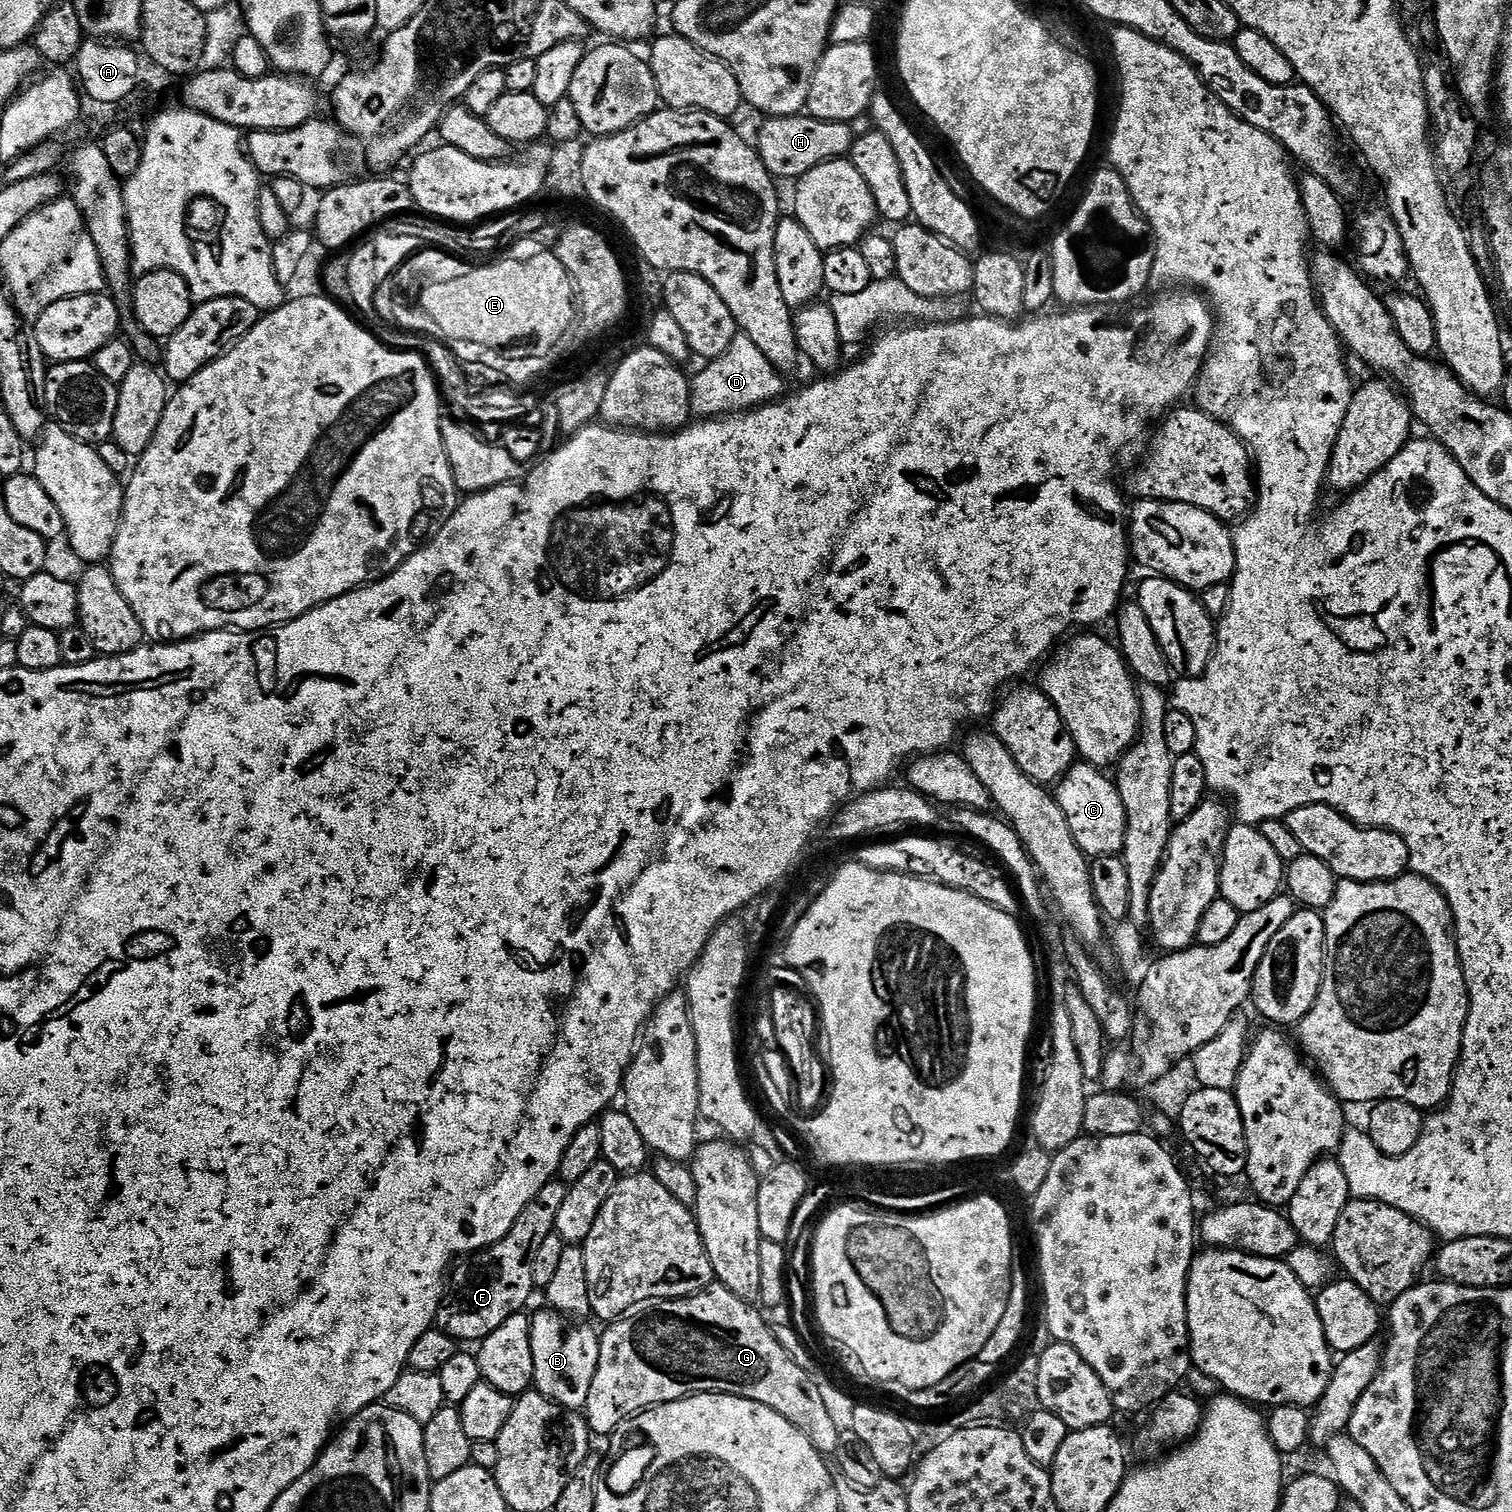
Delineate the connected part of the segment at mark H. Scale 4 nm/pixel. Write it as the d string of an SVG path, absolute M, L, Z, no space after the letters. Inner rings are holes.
M807 114L774 116L761 123L755 149L772 177L795 182L822 162L845 159L852 151L852 129L851 123L820 121Z

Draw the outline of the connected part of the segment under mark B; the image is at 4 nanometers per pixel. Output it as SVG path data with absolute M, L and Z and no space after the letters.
M543 1311L530 1316L530 1350L534 1350L532 1383L535 1391L565 1410L582 1410L586 1406L586 1398L590 1398L590 1386L594 1386L594 1374L598 1370L600 1336L592 1328L572 1328L564 1333L565 1317L559 1312Z

